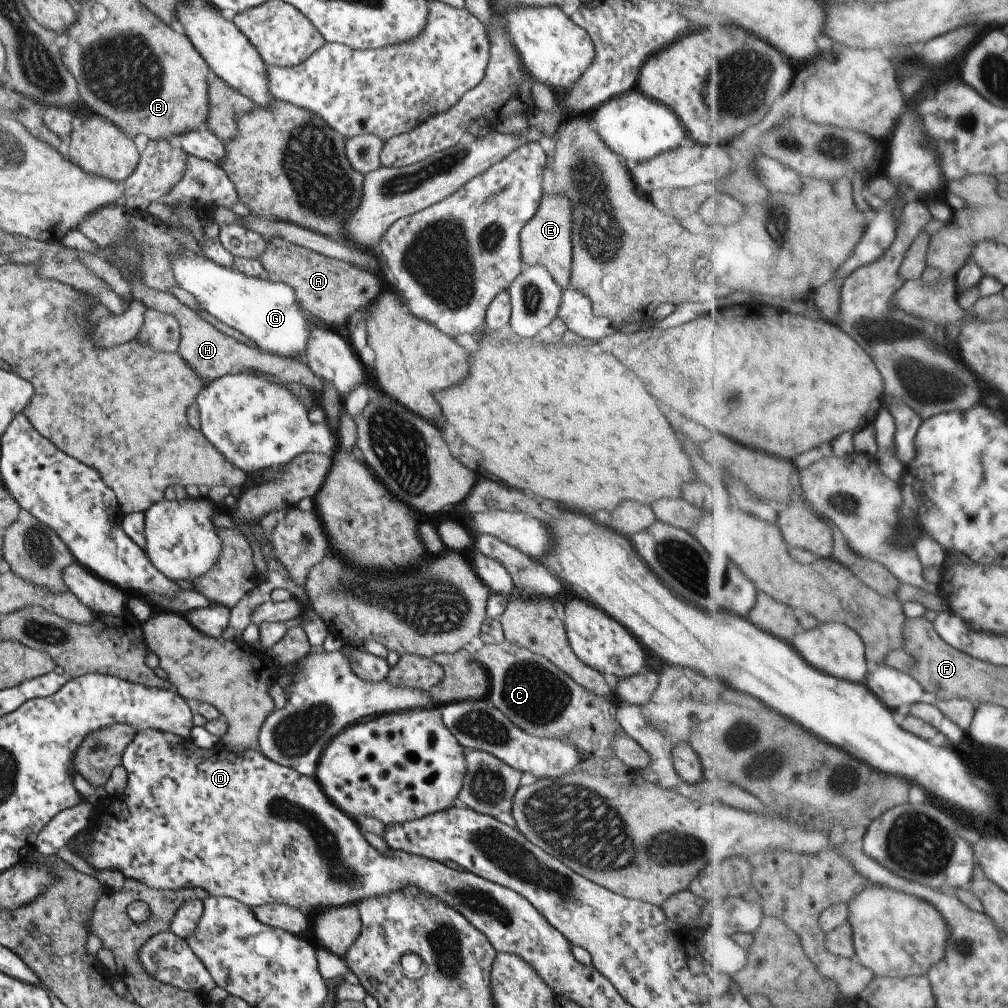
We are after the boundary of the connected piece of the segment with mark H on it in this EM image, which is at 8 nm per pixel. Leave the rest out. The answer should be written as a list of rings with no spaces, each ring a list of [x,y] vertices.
[[[131,276],[128,283],[133,300],[138,300],[145,308],[171,314],[177,320],[179,332],[181,333],[179,346],[176,350],[177,354],[183,357],[185,364],[191,366],[193,372],[203,380],[203,384],[207,384],[223,375],[238,375],[239,373],[247,373],[249,370],[255,370],[259,374],[273,376],[273,378],[277,378],[283,384],[293,384],[295,382],[295,384],[307,386],[316,396],[316,404],[319,404],[322,380],[316,374],[313,374],[311,369],[305,366],[305,364],[301,364],[293,359],[279,358],[279,356],[241,344],[241,342],[216,330],[203,318],[199,318],[194,311],[181,304],[170,293],[149,290],[137,276]]]

